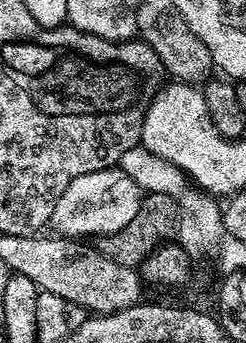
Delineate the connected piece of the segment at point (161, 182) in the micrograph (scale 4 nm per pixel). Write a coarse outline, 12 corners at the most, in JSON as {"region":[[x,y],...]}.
{"region":[[136,147],[118,168],[147,193],[179,204],[188,258],[227,237],[220,202],[176,165]]}

